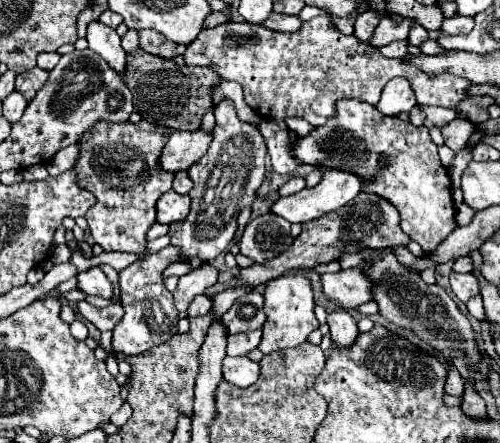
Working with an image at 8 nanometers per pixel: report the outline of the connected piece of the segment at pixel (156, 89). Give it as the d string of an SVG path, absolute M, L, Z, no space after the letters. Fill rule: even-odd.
M152 29L140 31L140 47L128 55L124 83L134 95L134 111L156 125L164 125L176 131L196 131L208 109L214 109L212 93L222 83L216 71L208 67L178 67L174 59L186 51L186 45L172 43Z

